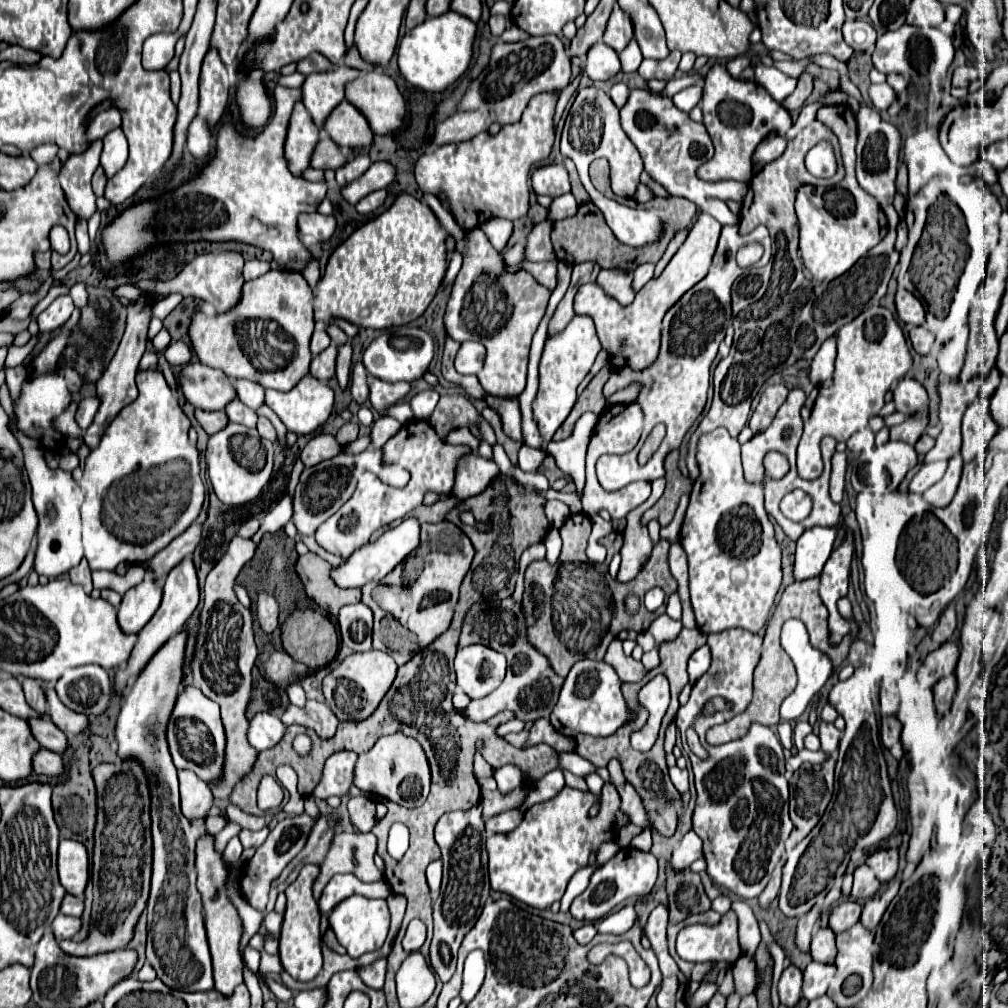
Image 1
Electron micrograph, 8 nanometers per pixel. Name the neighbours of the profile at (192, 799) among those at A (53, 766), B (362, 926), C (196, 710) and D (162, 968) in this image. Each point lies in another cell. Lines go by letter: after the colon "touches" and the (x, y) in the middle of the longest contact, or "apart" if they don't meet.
A: apart
B: apart
C: touches (194, 773)
D: touches (180, 801)

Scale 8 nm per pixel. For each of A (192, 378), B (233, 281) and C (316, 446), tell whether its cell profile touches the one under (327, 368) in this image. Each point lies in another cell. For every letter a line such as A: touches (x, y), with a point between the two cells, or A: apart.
A: apart
B: apart
C: apart

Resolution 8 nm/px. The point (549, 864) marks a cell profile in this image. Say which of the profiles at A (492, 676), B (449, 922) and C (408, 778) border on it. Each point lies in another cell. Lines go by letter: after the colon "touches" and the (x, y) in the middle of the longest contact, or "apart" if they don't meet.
A: apart
B: touches (487, 862)
C: apart

